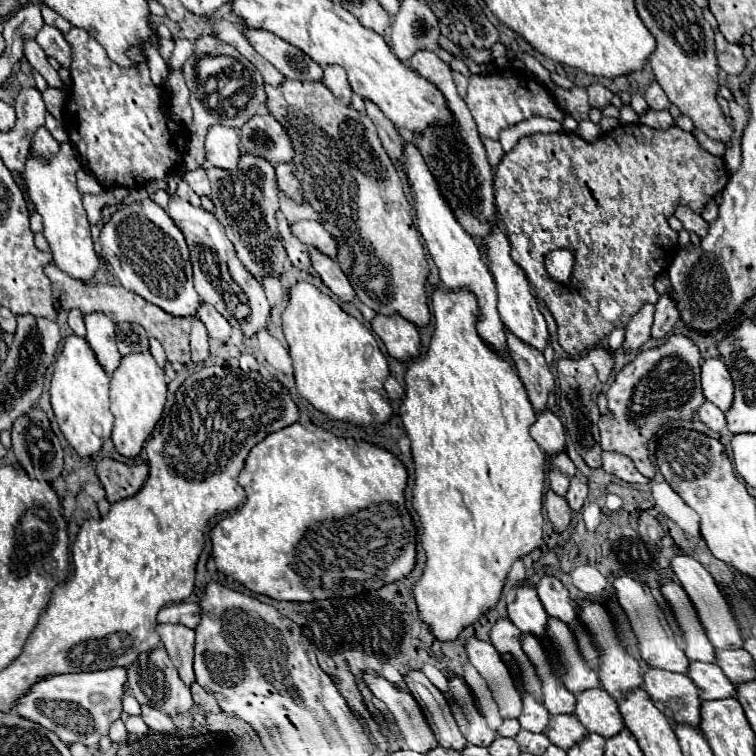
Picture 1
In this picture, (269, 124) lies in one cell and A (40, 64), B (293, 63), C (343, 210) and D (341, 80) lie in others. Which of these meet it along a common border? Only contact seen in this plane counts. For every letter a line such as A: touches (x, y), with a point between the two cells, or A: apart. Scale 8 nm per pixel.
A: apart
B: apart
C: touches (285, 132)
D: apart

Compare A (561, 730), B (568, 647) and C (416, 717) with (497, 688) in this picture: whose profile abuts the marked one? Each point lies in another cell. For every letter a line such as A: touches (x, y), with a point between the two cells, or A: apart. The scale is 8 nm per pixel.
A: apart
B: apart
C: apart

